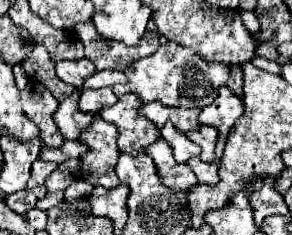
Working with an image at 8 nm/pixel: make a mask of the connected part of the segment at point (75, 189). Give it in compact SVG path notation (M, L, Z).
M77 179L65 189L65 199L77 199L77 197L89 197L93 191L93 185L89 185L85 179Z

